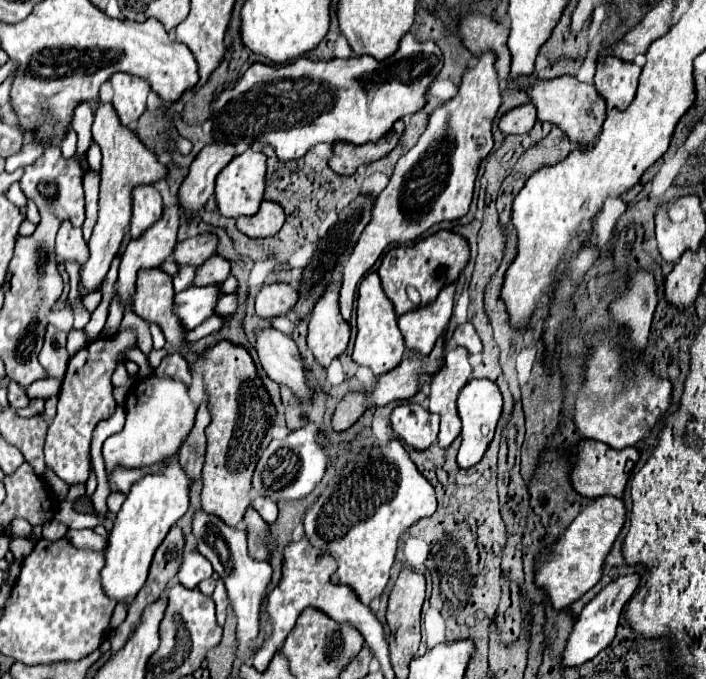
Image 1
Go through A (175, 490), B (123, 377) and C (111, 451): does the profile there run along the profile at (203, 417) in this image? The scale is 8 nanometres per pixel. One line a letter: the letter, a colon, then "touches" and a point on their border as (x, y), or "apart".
A: touches (183, 470)
B: apart
C: touches (188, 433)

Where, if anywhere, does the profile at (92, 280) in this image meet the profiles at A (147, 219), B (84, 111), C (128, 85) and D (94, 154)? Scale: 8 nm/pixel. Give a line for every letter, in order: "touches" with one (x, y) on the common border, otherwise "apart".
A: touches (131, 200)
B: touches (92, 122)
C: touches (117, 115)
D: touches (101, 152)

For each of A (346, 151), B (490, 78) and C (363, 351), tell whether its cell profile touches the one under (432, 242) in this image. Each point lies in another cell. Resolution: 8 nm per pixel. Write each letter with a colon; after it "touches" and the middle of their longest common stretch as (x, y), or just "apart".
A: apart
B: touches (400, 243)
C: touches (386, 294)

